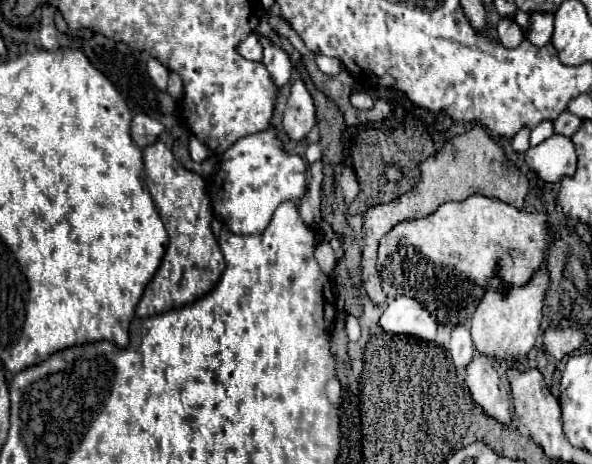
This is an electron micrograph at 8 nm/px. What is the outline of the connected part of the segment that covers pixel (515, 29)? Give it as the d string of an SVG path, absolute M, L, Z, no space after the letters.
M500 19L500 23L498 23L498 41L504 47L518 47L522 39L524 39L524 33L512 19Z

